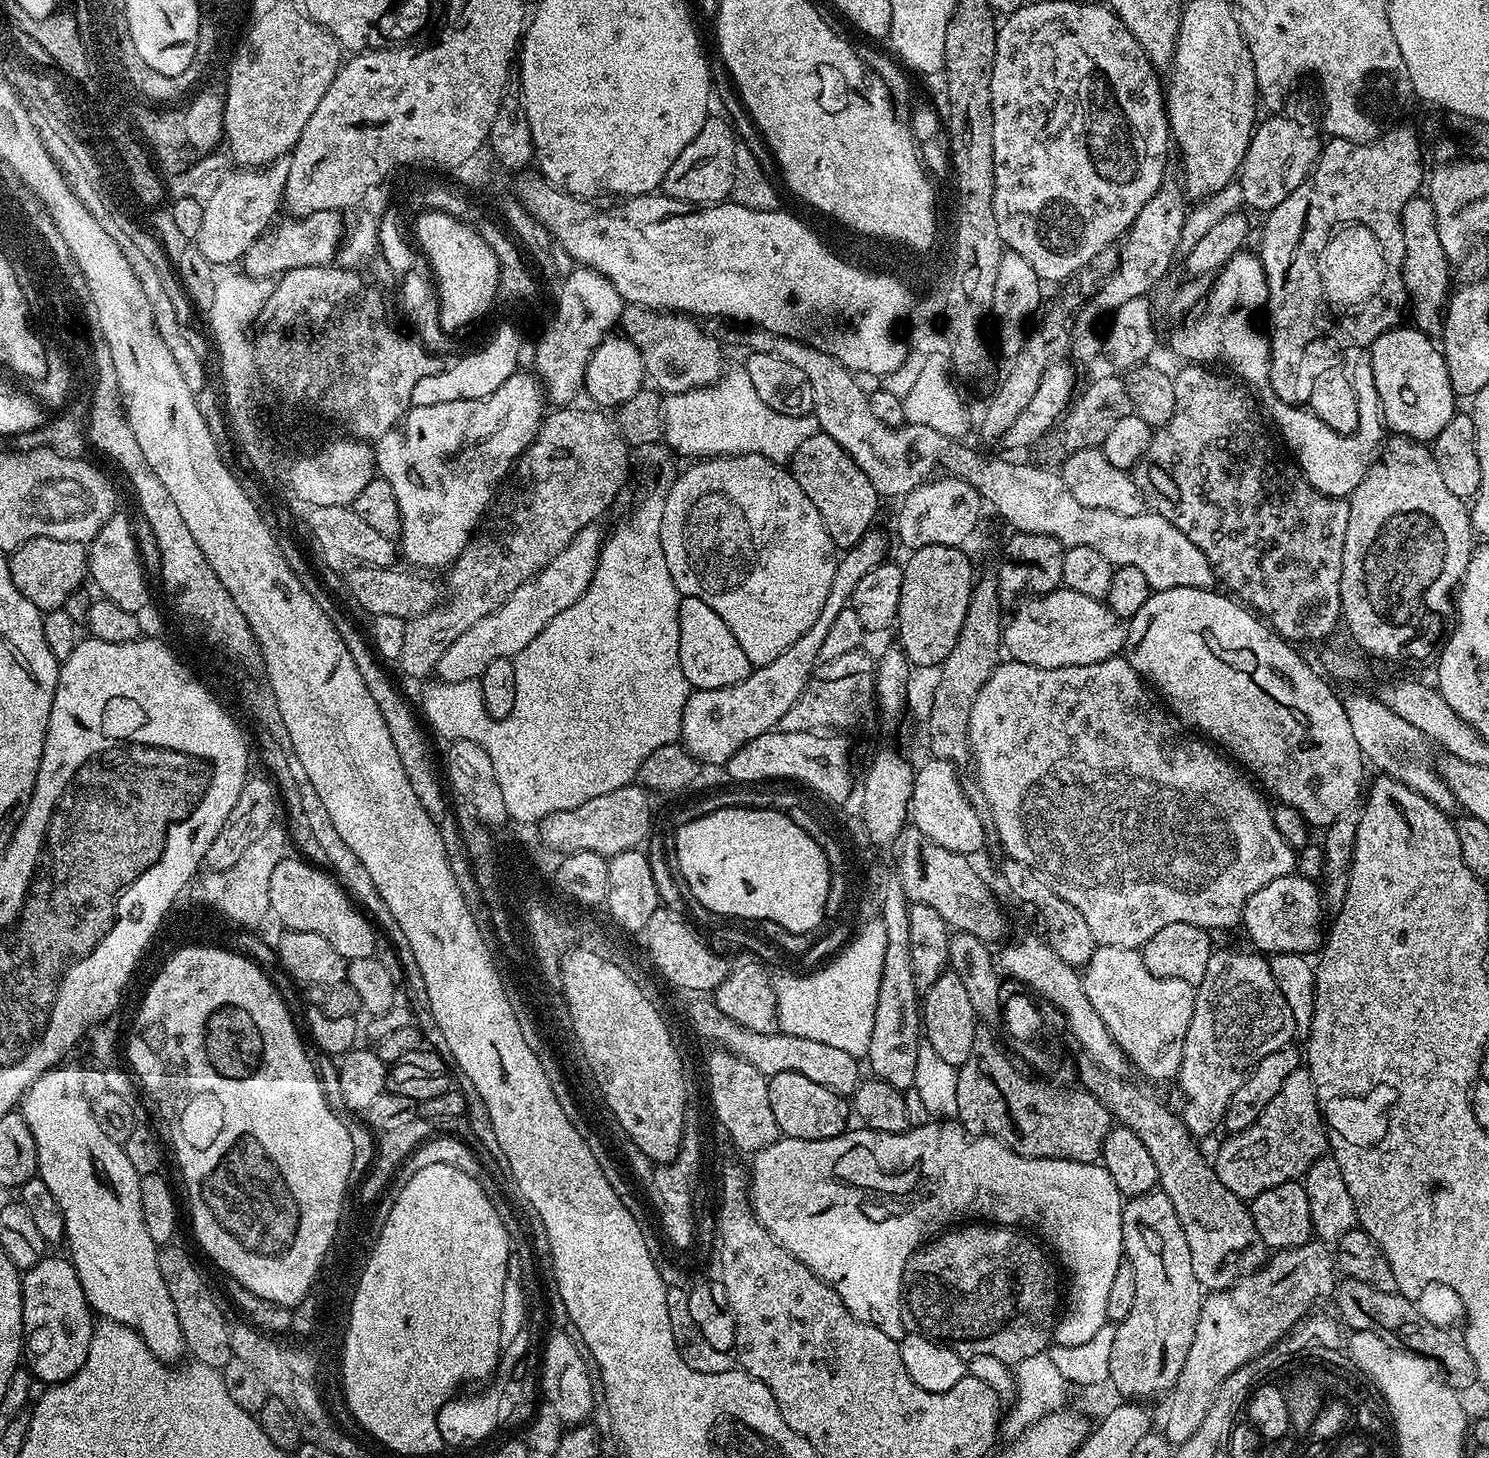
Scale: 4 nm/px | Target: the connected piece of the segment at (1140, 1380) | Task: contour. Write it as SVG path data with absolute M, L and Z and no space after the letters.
M1153 1190L1127 1201L1122 1210L1122 1234L1124 1255L1134 1270L1134 1303L1126 1318L1115 1325L1112 1340L1108 1342L1110 1357L1107 1372L1111 1387L1114 1386L1123 1399L1147 1400L1150 1396L1165 1395L1176 1384L1197 1330L1204 1289L1194 1276L1182 1225L1178 1222L1173 1203L1164 1192Z

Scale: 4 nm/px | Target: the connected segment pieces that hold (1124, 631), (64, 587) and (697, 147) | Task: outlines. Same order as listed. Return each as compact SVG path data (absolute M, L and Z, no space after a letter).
M1063 586L1052 591L1045 591L1043 595L1032 596L1029 600L1021 599L1015 605L1016 613L1007 617L1002 629L1002 648L1011 659L1043 668L1090 666L1094 662L1120 656L1125 651L1128 642L1128 629L1125 621L1112 613L1104 600L1086 598L1086 594L1078 594Z
M36 536L19 544L8 556L10 578L14 578L14 586L41 613L47 614L63 609L64 603L70 594L81 591L83 580L89 579L88 549L78 540L55 540L45 536Z
M709 115L694 142L690 142L690 146L686 146L686 150L682 150L678 158L674 158L674 166L666 170L662 185L663 195L693 206L725 203L732 195L737 151L735 130L722 117Z

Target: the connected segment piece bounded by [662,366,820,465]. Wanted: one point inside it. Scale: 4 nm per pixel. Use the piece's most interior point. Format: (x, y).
(727, 418)

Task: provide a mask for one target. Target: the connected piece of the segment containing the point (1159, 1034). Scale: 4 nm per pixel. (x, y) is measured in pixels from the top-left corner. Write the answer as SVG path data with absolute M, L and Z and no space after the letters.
M1099 946L1082 968L1082 981L1090 1006L1106 1022L1106 1030L1128 1057L1128 1063L1148 1080L1179 1077L1182 1048L1194 1014L1196 988L1178 978L1158 978L1144 965L1137 949Z

